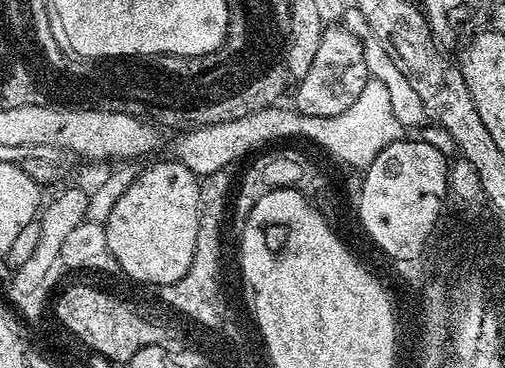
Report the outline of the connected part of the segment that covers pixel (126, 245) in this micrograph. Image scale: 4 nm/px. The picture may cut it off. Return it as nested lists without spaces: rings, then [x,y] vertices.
[[[178,159],[171,161],[155,161],[152,165],[143,165],[138,175],[129,183],[125,195],[117,199],[113,211],[109,211],[109,219],[105,226],[108,237],[108,251],[112,262],[127,277],[140,281],[143,285],[160,287],[163,284],[177,283],[193,262],[194,248],[199,245],[197,227],[199,219],[199,203],[196,198],[195,173]]]

